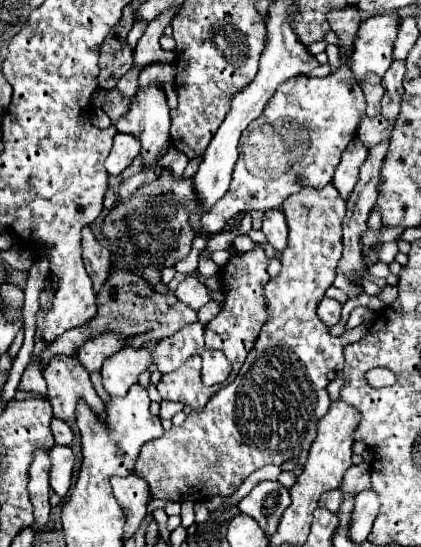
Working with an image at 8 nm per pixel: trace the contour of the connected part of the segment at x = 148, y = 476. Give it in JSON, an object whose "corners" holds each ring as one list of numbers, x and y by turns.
{"corners":[[327,185,327,187,321,189,321,191,317,191,317,189,301,189,297,195,287,197,287,199,283,201,283,207,281,207,281,209,283,209,283,213,285,213,285,217,287,217,287,225,289,225,289,243,287,243,287,249,283,251,281,275,275,277,275,279,271,279,271,281,265,285,265,295,267,295,267,301,269,301,269,321,263,325,261,335,259,335,255,347,253,347,251,353,247,355,247,361,243,363,243,367,241,367,241,371,239,371,239,375,235,377,233,383,229,383,229,385,225,385,223,389,219,389,219,393,211,397,211,401,207,403,207,407,205,407,203,411,191,411,191,413,187,415,187,419,185,419,183,425,171,427,171,429,165,431,159,439,153,439,153,441,149,441,149,443,143,445,141,455,139,455,139,459,137,459,133,471,135,471,137,477,145,477,145,481,149,483,151,495,153,495,155,499,167,499,167,501,177,501,177,503,181,503,181,501,205,501,205,499,211,499,211,497,215,497,215,495,231,497,231,495,239,489,239,485,243,483,243,479,245,479,247,475,251,475,255,469,259,469,259,467,263,467,263,465,283,465,285,461,289,461,289,459,293,459,293,457,299,457,299,453,301,453,303,449,309,449,309,447,311,447,311,443,313,443,315,435,317,435,315,423,327,413,327,409,329,409,329,405,331,405,329,395,327,395,327,391,325,391,325,385,329,383,327,371,329,371,329,369,333,369,333,371,341,369,341,367,343,367,343,347,345,347,347,343,359,341,359,339,371,329,371,325,373,325,373,319,369,319,369,321,361,323,359,327,355,327,355,329,351,329,351,331,345,331,341,337,331,337,329,331,327,331,327,325,321,323,319,317,317,317,317,313,315,313,315,309,317,309,317,305,319,305,319,301,321,301,321,297,325,295,325,289,327,289,327,287,333,283,333,279,335,279,335,269,337,269,337,263,339,263,339,259,341,259,341,221,343,221,343,217,345,217,347,205,345,205,345,201,341,201,337,189,335,189,333,185]]}

